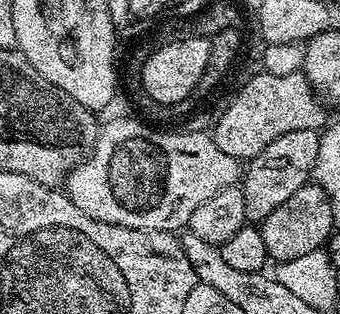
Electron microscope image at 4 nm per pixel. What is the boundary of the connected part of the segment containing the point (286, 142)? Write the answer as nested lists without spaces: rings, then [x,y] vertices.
[[[317,129],[290,130],[290,134],[282,134],[282,138],[274,138],[262,154],[247,161],[242,172],[242,202],[246,208],[245,221],[259,222],[265,220],[272,211],[278,210],[286,198],[292,197],[302,185],[309,183],[316,170],[318,158],[318,142],[320,132]]]

